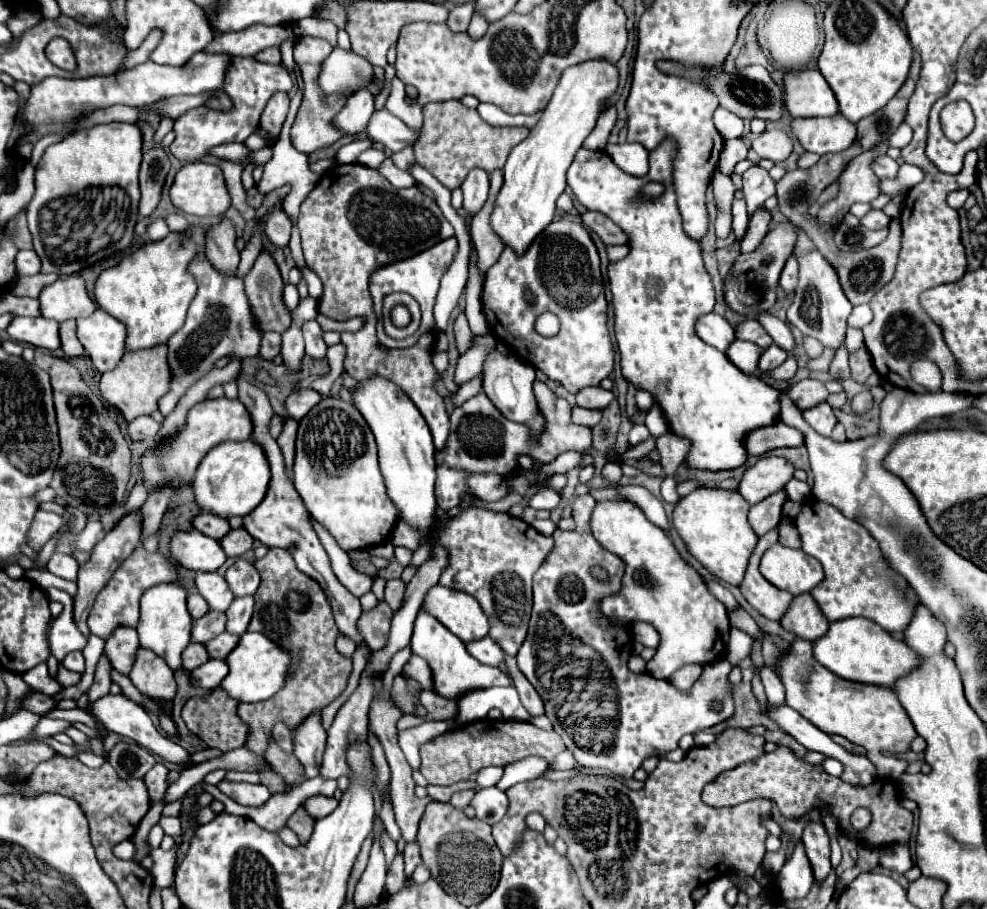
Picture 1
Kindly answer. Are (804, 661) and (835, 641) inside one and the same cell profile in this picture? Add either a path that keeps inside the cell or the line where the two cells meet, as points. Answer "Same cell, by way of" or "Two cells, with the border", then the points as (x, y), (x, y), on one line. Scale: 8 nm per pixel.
Two cells, with the border (812, 642), (813, 657), (821, 665), (827, 667), (829, 671), (835, 673), (835, 675), (851, 681), (893, 688)

